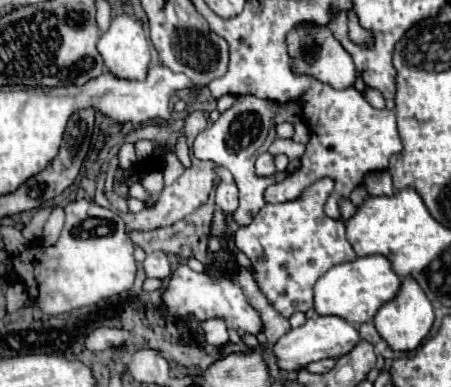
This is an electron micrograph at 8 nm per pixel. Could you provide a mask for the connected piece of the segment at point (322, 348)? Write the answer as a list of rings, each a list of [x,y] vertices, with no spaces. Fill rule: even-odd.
[[[314,316],[306,320],[302,326],[290,330],[286,336],[282,336],[272,348],[278,356],[278,364],[282,370],[298,370],[302,366],[308,366],[310,362],[324,360],[324,358],[340,358],[348,354],[360,340],[358,328],[346,322],[340,316]]]

